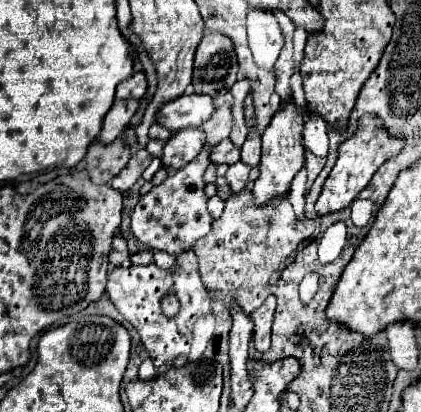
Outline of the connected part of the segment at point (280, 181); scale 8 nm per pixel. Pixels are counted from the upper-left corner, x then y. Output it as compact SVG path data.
M282 104L282 108L274 114L272 122L262 134L262 160L260 160L260 176L254 180L252 194L258 206L266 206L272 198L282 198L290 190L292 178L300 172L304 166L304 148L300 140L302 132L302 114L298 106L292 104Z

